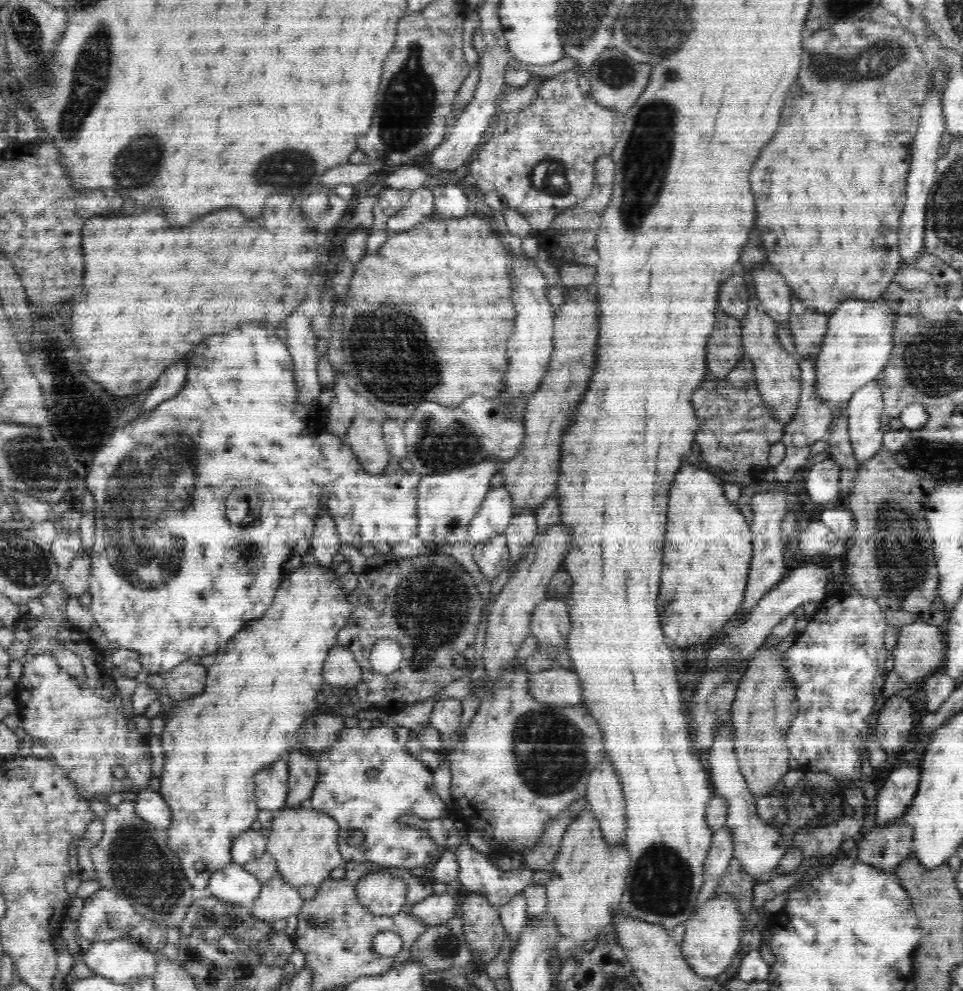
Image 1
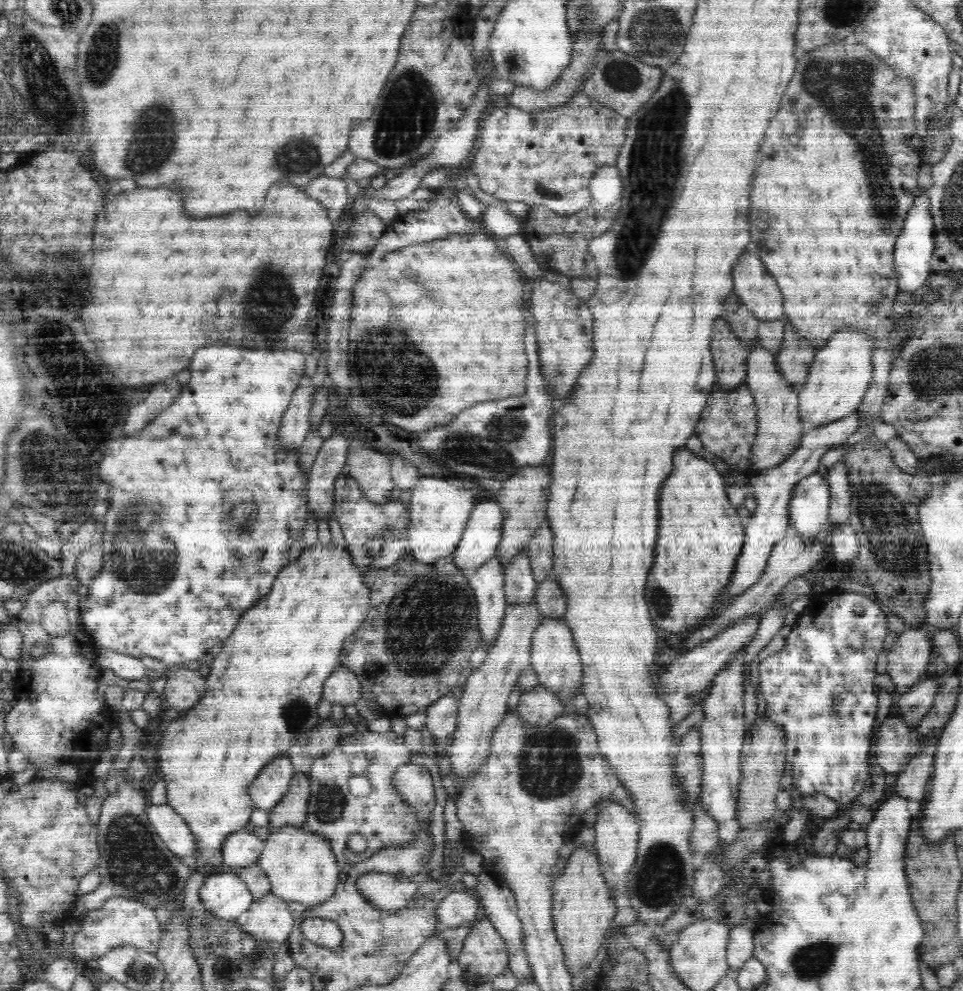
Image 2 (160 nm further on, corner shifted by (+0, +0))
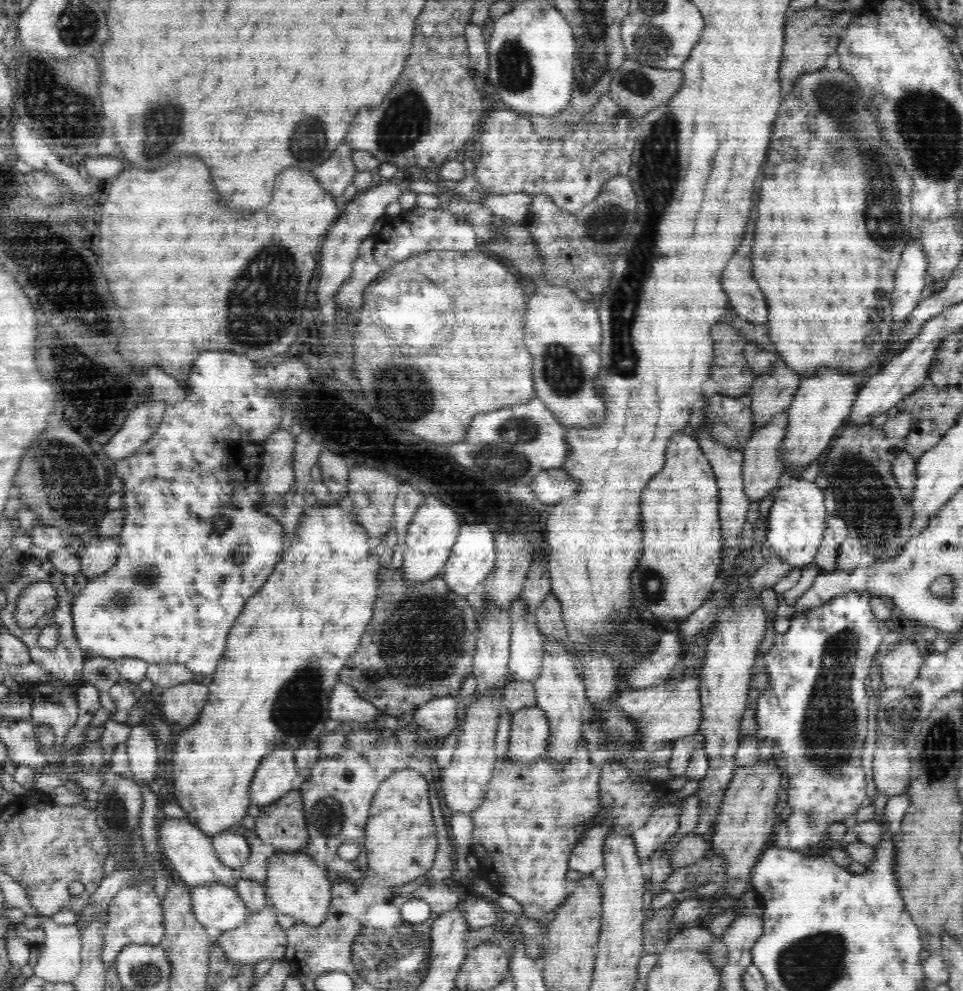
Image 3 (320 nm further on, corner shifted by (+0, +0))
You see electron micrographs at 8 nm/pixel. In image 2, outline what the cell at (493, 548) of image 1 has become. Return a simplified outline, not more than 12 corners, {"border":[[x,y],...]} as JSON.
{"border":[[494,556],[468,575],[479,635],[494,644],[506,616],[504,565]]}

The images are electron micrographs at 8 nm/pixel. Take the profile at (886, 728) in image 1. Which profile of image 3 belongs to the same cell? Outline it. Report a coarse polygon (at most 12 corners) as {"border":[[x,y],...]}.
{"border":[[879,734],[876,791],[908,792],[911,761],[903,740]]}

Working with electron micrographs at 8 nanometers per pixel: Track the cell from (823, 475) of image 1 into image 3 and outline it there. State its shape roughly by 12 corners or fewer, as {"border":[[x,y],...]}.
{"border":[[788,480],[769,508],[765,544],[792,569],[813,564],[824,494]]}

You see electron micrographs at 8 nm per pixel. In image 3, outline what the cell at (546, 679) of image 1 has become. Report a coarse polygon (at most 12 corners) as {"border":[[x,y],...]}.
{"border":[[528,706],[511,718],[508,753],[534,765],[548,746],[545,712]]}

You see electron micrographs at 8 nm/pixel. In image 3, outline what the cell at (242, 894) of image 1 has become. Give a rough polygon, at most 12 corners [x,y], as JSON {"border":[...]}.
{"border":[[192,888],[191,904],[211,939],[248,918],[235,889]]}

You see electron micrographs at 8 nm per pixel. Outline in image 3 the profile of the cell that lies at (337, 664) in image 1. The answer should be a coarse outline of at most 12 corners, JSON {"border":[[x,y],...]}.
{"border":[[345,681],[330,692],[330,718],[372,728],[379,710]]}

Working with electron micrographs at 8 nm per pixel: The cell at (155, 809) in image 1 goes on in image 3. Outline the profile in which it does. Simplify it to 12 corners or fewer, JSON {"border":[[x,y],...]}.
{"border":[[158,818],[158,843],[190,888],[236,888],[211,837],[188,820]]}

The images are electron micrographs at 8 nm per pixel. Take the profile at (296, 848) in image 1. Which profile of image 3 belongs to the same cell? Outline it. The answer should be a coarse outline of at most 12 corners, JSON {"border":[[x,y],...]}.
{"border":[[300,852],[268,856],[268,903],[317,927],[332,900],[328,872]]}

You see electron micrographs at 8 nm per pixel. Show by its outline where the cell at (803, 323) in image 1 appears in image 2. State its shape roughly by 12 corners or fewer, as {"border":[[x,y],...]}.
{"border":[[785,320],[775,355],[781,376],[795,390],[806,382],[818,349]]}

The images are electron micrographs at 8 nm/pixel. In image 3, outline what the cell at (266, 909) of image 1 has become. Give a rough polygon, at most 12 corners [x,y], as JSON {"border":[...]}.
{"border":[[268,904],[213,941],[231,964],[285,958],[287,931]]}

